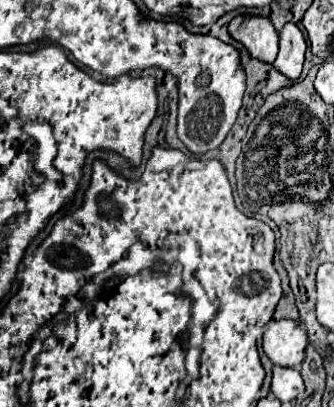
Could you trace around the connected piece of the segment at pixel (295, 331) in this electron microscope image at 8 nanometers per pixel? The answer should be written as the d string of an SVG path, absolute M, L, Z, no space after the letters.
M278 320L268 326L262 338L262 350L276 366L294 368L306 358L308 336L294 320Z

